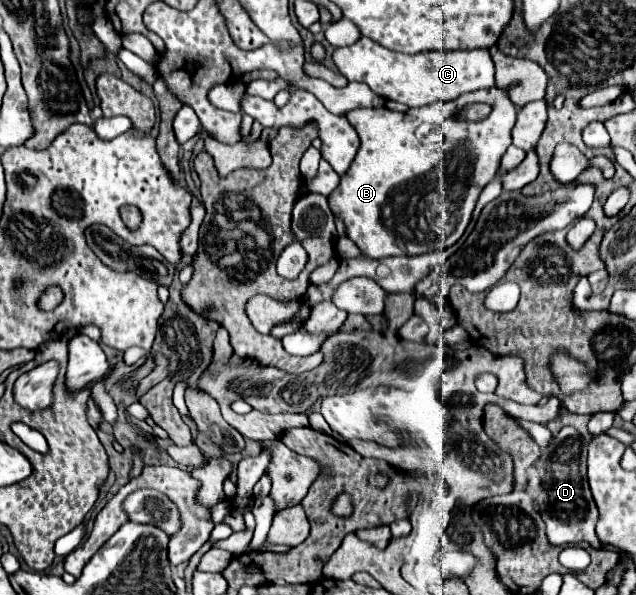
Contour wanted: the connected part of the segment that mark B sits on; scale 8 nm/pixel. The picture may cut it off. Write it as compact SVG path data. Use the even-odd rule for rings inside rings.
M494 86L494 88L486 88L486 90L468 92L466 96L458 96L458 100L452 100L452 102L436 102L436 104L428 104L428 106L422 106L422 108L410 108L404 114L402 112L388 110L388 108L382 106L382 108L354 108L354 112L346 112L346 118L348 118L348 122L354 126L354 130L360 136L360 150L358 150L358 154L356 154L350 170L346 172L346 176L340 178L338 188L328 196L328 200L330 200L332 212L342 216L342 220L346 224L346 234L360 248L362 256L364 258L370 258L370 260L380 260L384 256L394 256L394 254L416 256L416 254L424 254L424 252L434 252L434 250L448 248L454 242L460 240L460 236L464 234L464 230L466 230L466 226L470 222L470 216L472 216L472 210L476 206L476 198L478 198L480 190L490 180L494 180L494 176L500 170L500 160L502 160L506 148L512 144L510 130L512 130L512 126L516 122L516 104L510 104L510 98L506 96L506 92L502 92L502 88L496 88ZM470 102L488 102L492 106L490 116L486 120L482 120L482 122L460 122L460 120L456 120L456 112L464 104L470 104Z

